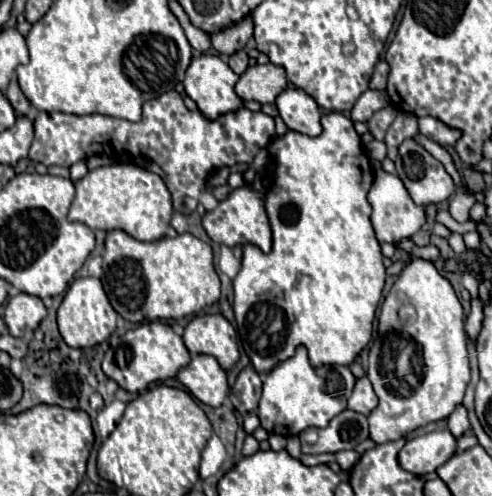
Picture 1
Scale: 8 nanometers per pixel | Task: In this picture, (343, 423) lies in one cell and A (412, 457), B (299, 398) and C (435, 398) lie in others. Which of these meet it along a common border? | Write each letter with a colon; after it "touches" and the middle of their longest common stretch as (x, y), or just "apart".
A: apart
B: touches (326, 425)
C: touches (368, 426)

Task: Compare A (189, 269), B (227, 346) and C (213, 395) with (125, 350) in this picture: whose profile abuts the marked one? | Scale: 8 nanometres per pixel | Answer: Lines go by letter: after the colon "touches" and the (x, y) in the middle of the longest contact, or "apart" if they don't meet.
A: touches (152, 321)
B: touches (185, 344)
C: touches (185, 366)

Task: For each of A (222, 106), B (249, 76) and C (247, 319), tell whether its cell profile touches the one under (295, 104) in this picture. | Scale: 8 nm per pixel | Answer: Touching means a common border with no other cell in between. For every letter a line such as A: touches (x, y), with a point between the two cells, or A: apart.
A: apart
B: touches (279, 93)
C: touches (306, 133)

